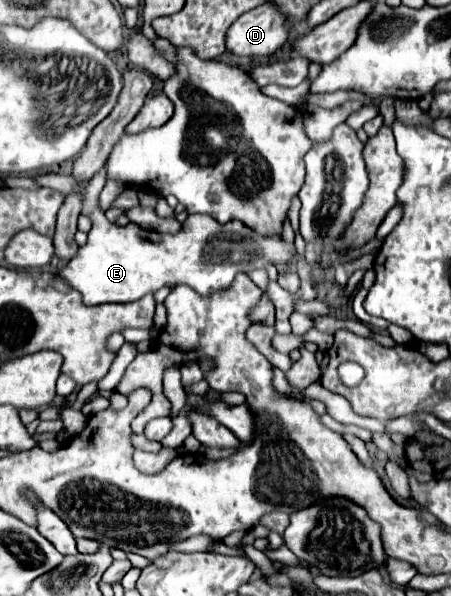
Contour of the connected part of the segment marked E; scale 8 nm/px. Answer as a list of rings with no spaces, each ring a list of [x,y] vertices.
[[[106,164],[90,178],[90,182],[84,182],[84,186],[82,186],[82,190],[84,190],[82,192],[82,214],[86,218],[90,218],[90,222],[92,222],[92,230],[88,232],[88,242],[78,250],[76,258],[70,260],[60,272],[60,276],[82,294],[84,304],[88,304],[88,306],[108,304],[108,302],[116,302],[116,304],[136,302],[142,296],[160,290],[162,286],[178,286],[178,284],[186,284],[206,296],[206,294],[216,292],[218,288],[228,288],[228,284],[240,272],[248,274],[256,268],[266,268],[270,264],[286,266],[296,256],[294,242],[286,242],[282,238],[282,234],[266,236],[266,234],[260,234],[260,232],[248,228],[240,220],[230,220],[226,224],[220,224],[212,216],[206,216],[206,214],[190,214],[182,222],[184,228],[180,228],[180,232],[176,232],[176,234],[146,230],[134,222],[128,222],[126,226],[116,226],[112,222],[108,222],[108,218],[104,216],[104,210],[98,204],[98,194],[104,188],[104,184],[106,184]]]

